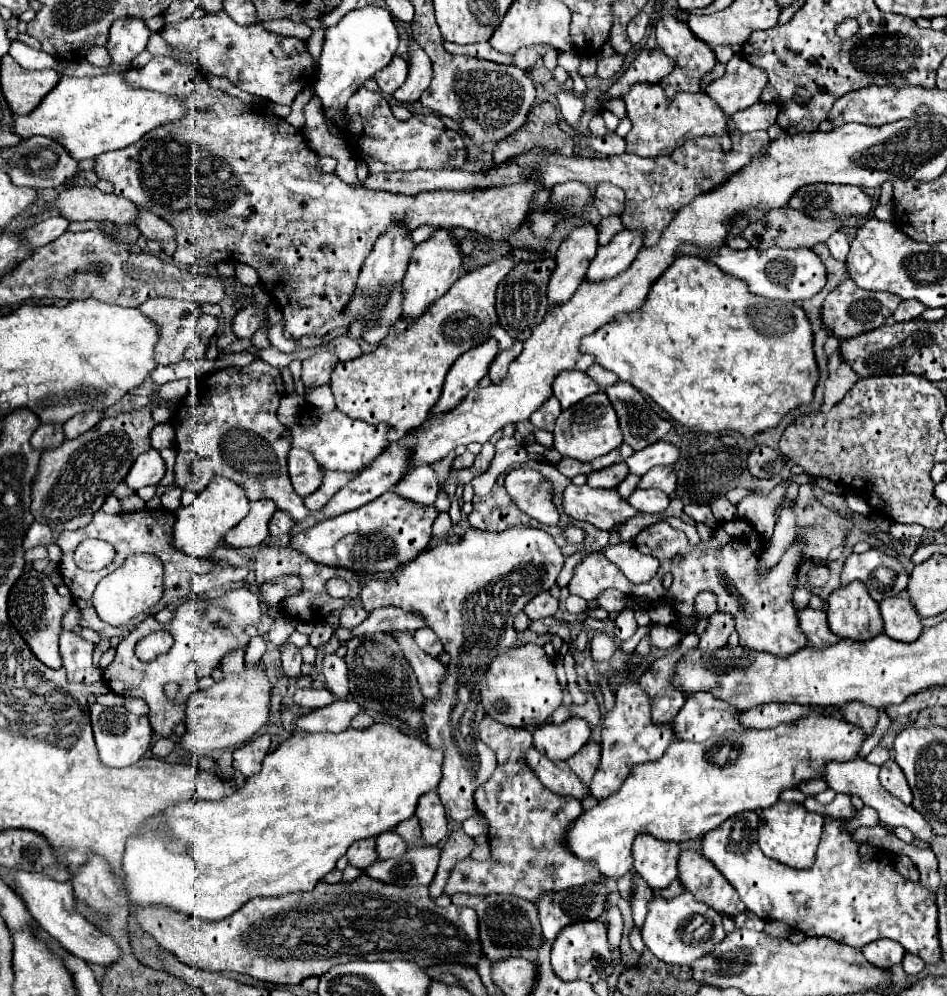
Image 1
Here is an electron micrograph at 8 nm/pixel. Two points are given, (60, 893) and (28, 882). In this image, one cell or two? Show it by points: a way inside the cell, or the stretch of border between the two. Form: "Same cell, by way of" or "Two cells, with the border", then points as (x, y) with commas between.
Same cell, by way of (44, 885)

